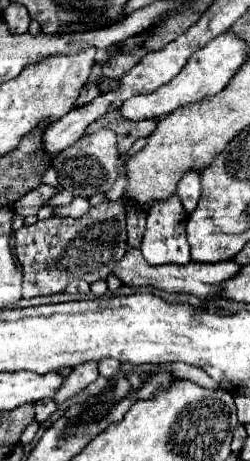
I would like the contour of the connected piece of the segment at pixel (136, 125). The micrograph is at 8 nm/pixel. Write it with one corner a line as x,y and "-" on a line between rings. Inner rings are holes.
119,110
115,112
107,112
107,116
101,116
99,120
91,122
87,132
95,132
101,128
111,128
117,134
117,146
119,146
119,154
125,156
129,152
129,148
135,144
135,140
139,138
147,138
155,132
157,128
157,118
151,120
127,120
121,116

